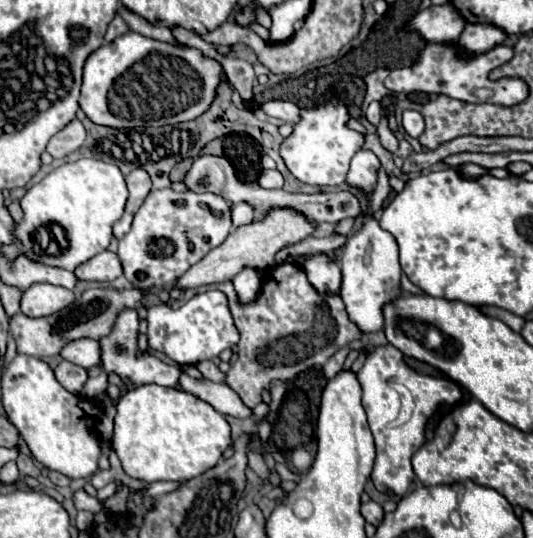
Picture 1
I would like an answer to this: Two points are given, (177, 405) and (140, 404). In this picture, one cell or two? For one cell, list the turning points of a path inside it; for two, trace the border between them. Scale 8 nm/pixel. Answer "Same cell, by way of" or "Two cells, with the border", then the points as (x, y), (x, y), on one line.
Same cell, by way of (158, 405)

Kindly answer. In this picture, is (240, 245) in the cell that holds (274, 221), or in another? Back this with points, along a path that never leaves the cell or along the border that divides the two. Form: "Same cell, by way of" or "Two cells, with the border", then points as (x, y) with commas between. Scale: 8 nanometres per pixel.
Same cell, by way of (257, 236)

